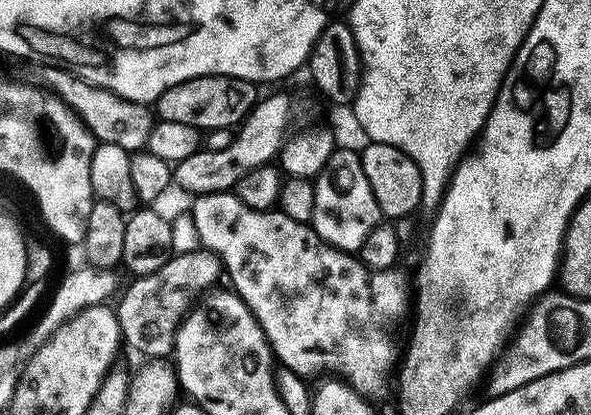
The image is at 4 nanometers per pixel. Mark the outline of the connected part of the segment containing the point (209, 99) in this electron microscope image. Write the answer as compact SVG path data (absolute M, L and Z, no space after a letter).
M222 74L192 78L175 88L169 88L155 103L155 114L160 121L189 125L198 132L229 130L240 127L245 117L259 101L258 87L247 80Z

